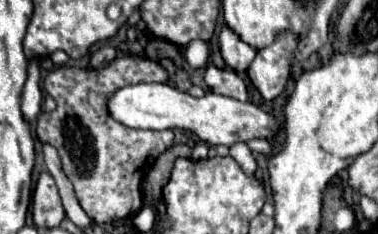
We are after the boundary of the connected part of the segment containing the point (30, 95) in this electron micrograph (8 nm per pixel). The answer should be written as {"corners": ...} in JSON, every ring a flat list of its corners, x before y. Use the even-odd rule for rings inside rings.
{"corners":[[31,59,27,69,27,81,23,87,23,105,21,105,25,121,33,121,41,113,41,103,43,103,43,91,39,87,39,61]]}

